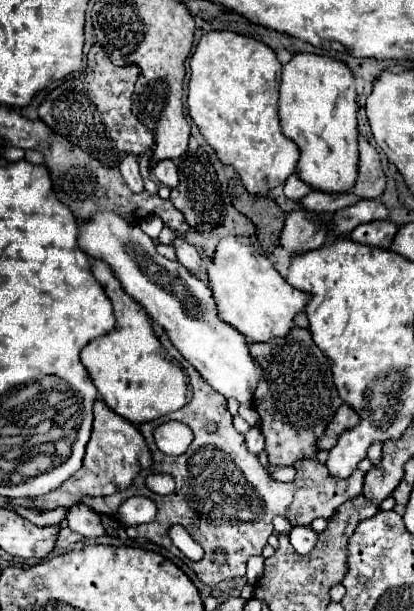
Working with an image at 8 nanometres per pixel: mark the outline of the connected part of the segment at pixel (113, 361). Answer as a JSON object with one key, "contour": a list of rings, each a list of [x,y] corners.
{"contour":[[[91,261],[91,273],[101,283],[105,295],[111,299],[115,311],[115,327],[93,341],[89,341],[81,351],[81,361],[89,371],[101,399],[121,417],[139,425],[145,421],[159,419],[167,413],[181,409],[185,399],[185,373],[181,365],[171,359],[159,339],[151,329],[151,321],[137,301],[125,295],[123,287],[117,283],[113,273],[103,261]]]}

